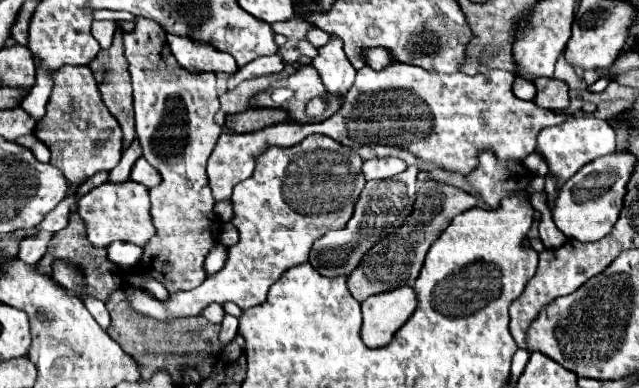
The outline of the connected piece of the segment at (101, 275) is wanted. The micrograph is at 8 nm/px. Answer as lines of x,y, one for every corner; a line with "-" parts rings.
70,213
68,217
68,225
54,233
50,245
48,245
48,251
46,255
40,259
38,267
42,273
46,273
50,277
52,269
50,269
50,263
56,259
56,257
62,257
62,259
68,259
68,261
74,261
78,263
78,267
84,271
84,277
86,277
86,293
88,295
94,295
96,299
100,301
106,301
108,293
112,293
114,289
120,289
122,287
122,273
120,273
120,267
116,267
108,255
106,255
106,249
100,247
96,249
88,239
86,239
86,229
84,229
84,221
80,221
80,215
78,213

